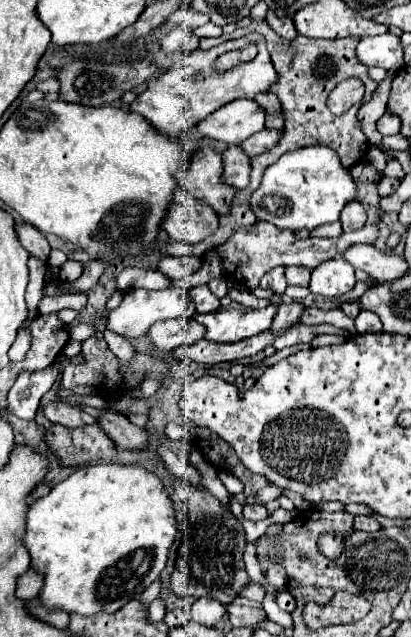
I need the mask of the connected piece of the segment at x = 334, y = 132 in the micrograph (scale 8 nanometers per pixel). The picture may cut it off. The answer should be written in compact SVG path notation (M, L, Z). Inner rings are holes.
M257 20L257 22L251 22L247 28L249 32L259 32L265 36L267 40L267 48L271 52L271 60L275 64L275 70L279 72L279 84L277 88L271 88L273 94L279 96L281 104L283 104L283 114L285 114L285 130L283 130L283 138L279 140L279 144L275 148L271 148L269 152L261 154L261 156L255 156L251 158L251 184L239 192L239 200L233 204L233 210L231 210L231 216L219 216L221 220L229 220L227 226L219 226L217 228L217 234L209 236L207 240L199 242L199 244L190 245L186 242L167 241L162 247L161 244L156 245L156 249L159 250L164 256L170 255L175 257L181 256L204 256L210 249L225 242L231 234L235 234L237 228L243 228L247 224L255 224L257 218L253 216L253 210L249 208L249 198L251 194L259 188L261 184L261 178L263 178L263 172L267 166L271 166L273 162L277 162L285 152L291 152L291 150L297 150L297 148L305 148L309 144L323 144L323 146L329 146L333 148L335 152L339 152L339 158L343 160L343 164L347 168L351 168L353 164L361 162L365 158L365 152L369 148L367 144L367 136L363 134L361 130L361 122L357 120L357 108L345 112L343 116L335 116L331 114L331 110L327 108L327 96L329 92L339 84L343 82L345 78L351 78L351 76L357 76L363 80L365 84L365 100L371 100L375 88L379 86L373 78L369 78L369 68L359 62L357 58L357 44L359 44L359 38L353 38L353 36L347 36L347 38L333 38L333 40L325 40L325 38L307 38L307 36L297 36L295 40L281 40L273 28L267 24L267 20Z

